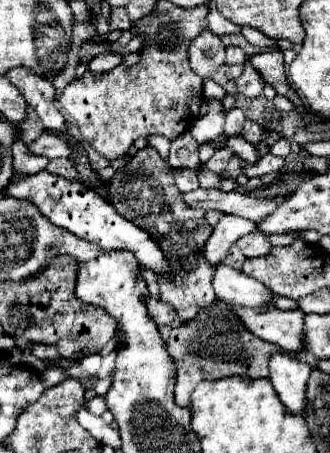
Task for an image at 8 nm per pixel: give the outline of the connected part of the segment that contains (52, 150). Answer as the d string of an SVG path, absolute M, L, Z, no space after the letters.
M40 135L38 141L28 145L28 151L32 155L44 155L48 159L56 159L56 157L70 157L72 149L68 147L68 143L56 135Z

